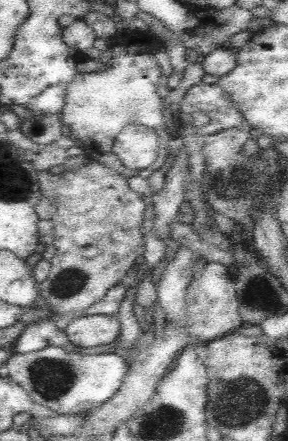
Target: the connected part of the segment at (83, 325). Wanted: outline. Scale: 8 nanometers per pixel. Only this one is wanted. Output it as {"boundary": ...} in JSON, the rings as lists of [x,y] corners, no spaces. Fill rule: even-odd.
{"boundary":[[[117,314],[77,316],[64,329],[71,343],[79,347],[99,347],[111,344],[120,336],[120,321]]]}

